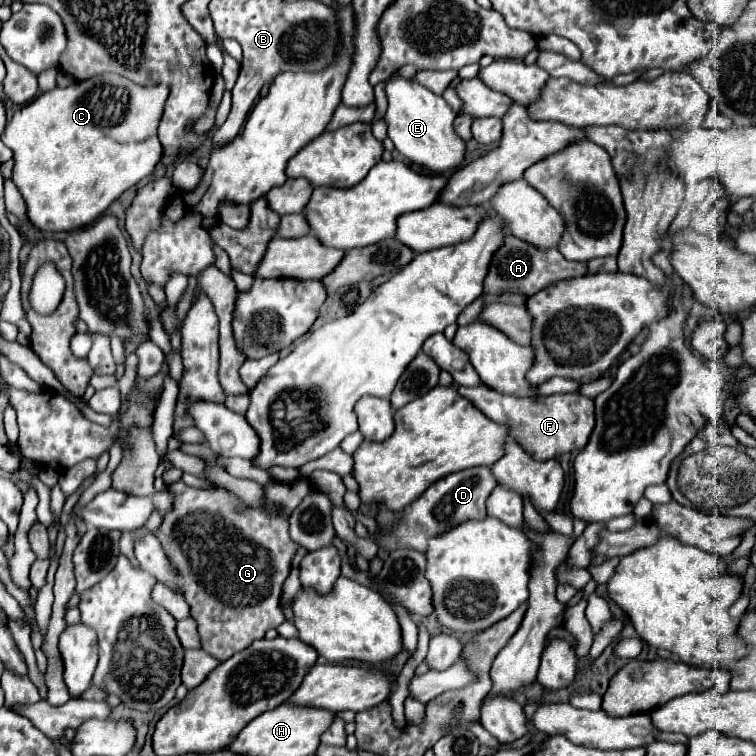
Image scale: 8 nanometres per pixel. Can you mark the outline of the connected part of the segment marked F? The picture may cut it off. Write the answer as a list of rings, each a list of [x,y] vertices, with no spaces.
[[[487,386],[461,388],[459,394],[469,398],[487,418],[503,422],[511,428],[511,436],[529,452],[535,460],[555,460],[561,454],[583,450],[593,432],[593,400],[581,394],[551,394],[541,398],[519,398],[511,394],[501,394]]]

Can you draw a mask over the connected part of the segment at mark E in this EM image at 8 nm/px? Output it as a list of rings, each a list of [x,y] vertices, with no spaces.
[[[405,78],[389,80],[387,82],[387,126],[389,126],[389,138],[393,140],[395,148],[413,164],[433,172],[433,174],[447,174],[461,166],[465,160],[467,144],[465,140],[455,132],[453,122],[457,114],[451,110],[451,106],[443,100],[443,96],[437,96],[429,92],[425,86],[415,84]]]

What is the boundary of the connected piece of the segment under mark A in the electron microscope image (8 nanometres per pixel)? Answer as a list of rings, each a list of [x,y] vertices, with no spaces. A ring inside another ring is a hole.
[[[507,236],[505,244],[495,252],[493,262],[489,266],[489,274],[485,278],[485,286],[483,292],[487,294],[503,294],[503,292],[521,292],[525,296],[531,296],[539,290],[543,290],[545,286],[557,282],[557,280],[565,280],[565,278],[573,278],[573,276],[583,276],[583,262],[571,262],[565,260],[557,248],[551,250],[533,250],[533,246],[527,246],[527,242],[519,242],[519,238],[515,236]]]

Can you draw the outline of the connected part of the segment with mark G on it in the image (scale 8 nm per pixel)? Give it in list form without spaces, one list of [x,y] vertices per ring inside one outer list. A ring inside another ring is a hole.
[[[297,478],[293,482],[271,480],[263,484],[263,506],[257,508],[245,504],[231,490],[215,482],[211,482],[211,488],[191,488],[183,482],[175,482],[169,486],[169,492],[175,496],[175,502],[171,512],[165,514],[163,524],[157,530],[157,538],[165,546],[165,554],[177,570],[183,596],[191,606],[191,616],[199,624],[203,650],[225,662],[233,654],[249,648],[251,642],[265,638],[269,628],[277,628],[285,622],[279,602],[283,582],[291,570],[291,560],[299,548],[299,544],[289,536],[287,516],[303,502],[303,498],[319,490],[305,478]],[[269,506],[275,506],[277,512],[269,512]]]

